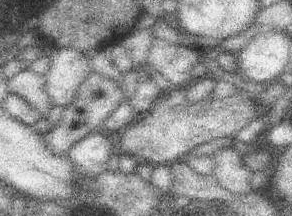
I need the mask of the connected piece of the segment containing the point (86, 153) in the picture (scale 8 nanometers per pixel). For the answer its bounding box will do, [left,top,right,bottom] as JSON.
[68,130,113,177]

